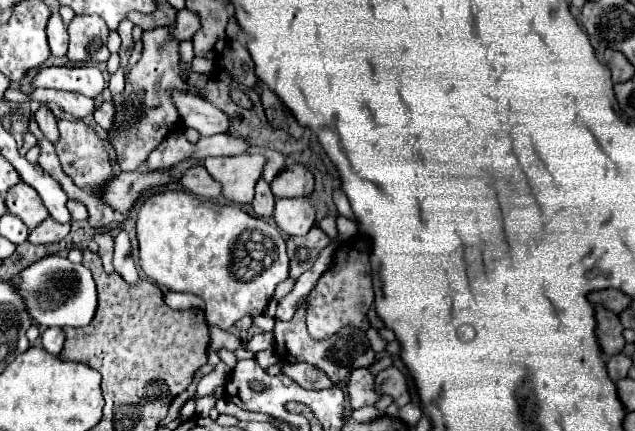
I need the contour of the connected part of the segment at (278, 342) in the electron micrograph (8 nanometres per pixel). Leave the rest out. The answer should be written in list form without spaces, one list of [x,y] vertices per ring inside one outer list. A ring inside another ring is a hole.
[[[299,307],[291,321],[287,321],[287,323],[277,321],[275,323],[275,329],[273,329],[275,351],[277,351],[277,357],[281,361],[287,361],[287,363],[309,363],[309,365],[321,369],[333,383],[345,379],[353,369],[369,367],[373,363],[375,353],[369,347],[365,331],[361,331],[361,329],[343,329],[335,337],[331,337],[327,341],[315,341],[315,339],[309,337],[309,333],[305,329],[305,315],[307,315],[307,309]],[[339,339],[343,339],[343,347],[339,347]]]

